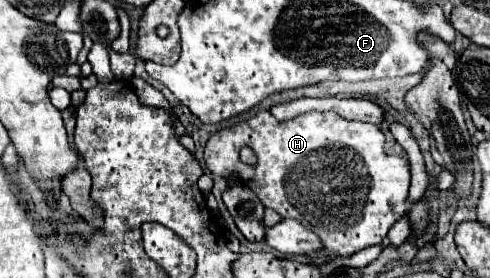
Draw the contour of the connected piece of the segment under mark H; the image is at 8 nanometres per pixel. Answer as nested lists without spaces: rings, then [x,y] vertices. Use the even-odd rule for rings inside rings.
[[[260,110],[250,120],[232,124],[210,136],[204,158],[212,174],[220,178],[236,176],[238,182],[260,196],[266,208],[276,210],[282,218],[300,220],[308,230],[322,238],[322,252],[352,256],[358,250],[380,244],[388,230],[408,212],[410,162],[402,156],[386,156],[384,148],[376,148],[368,138],[376,138],[368,122],[354,122],[336,112],[306,112],[292,120],[276,120],[270,110]],[[250,146],[256,156],[256,166],[240,164],[240,150]]]

